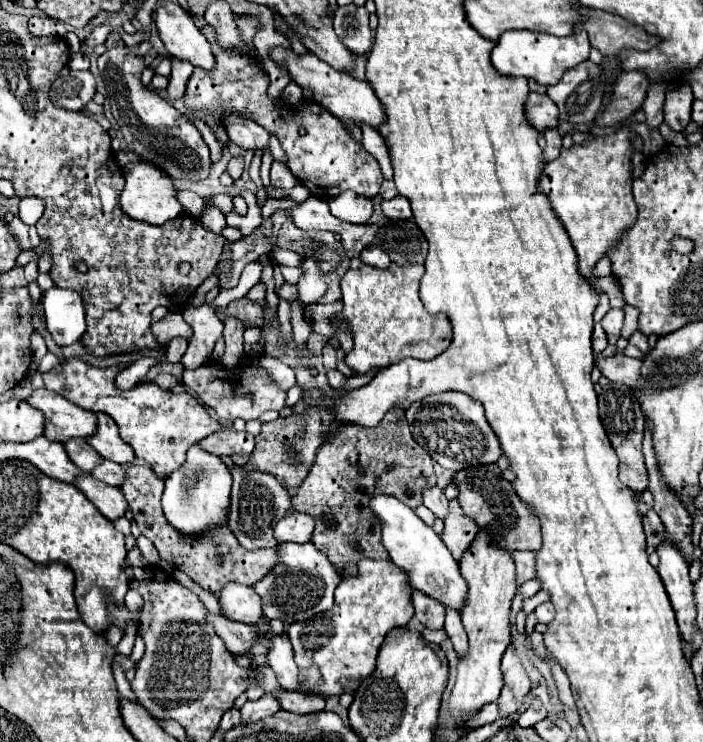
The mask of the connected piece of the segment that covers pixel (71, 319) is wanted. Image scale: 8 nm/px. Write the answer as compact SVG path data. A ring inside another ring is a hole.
M47 289L43 293L43 315L45 327L59 347L79 341L85 333L85 305L79 291Z

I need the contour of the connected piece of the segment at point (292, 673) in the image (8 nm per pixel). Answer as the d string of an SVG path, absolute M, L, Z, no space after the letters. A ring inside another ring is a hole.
M283 631L281 635L273 635L271 643L269 643L269 653L267 653L267 661L269 667L275 671L277 681L283 689L295 689L297 685L297 663L295 663L295 653L291 647L291 641L287 637L287 631Z

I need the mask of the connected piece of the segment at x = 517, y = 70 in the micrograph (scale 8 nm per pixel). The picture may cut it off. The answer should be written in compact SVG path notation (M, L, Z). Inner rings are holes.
M505 31L491 53L493 67L503 75L513 77L533 77L541 85L553 85L561 79L561 75L573 69L577 63L589 59L589 39L585 31L575 33L571 37L553 37L547 33L533 33L533 31Z

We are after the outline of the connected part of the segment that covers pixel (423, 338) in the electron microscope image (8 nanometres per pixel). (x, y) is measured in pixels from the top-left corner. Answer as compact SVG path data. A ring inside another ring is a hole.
M361 265L349 269L341 279L343 311L341 319L349 321L355 347L345 355L345 363L357 371L367 373L371 369L383 369L401 359L435 359L453 341L453 329L445 313L431 315L419 299L419 281L423 277L423 265L397 265L387 269Z

